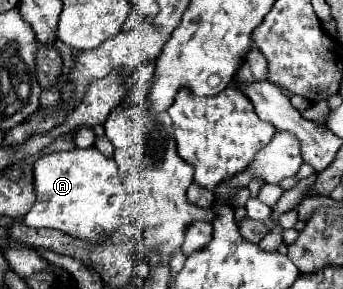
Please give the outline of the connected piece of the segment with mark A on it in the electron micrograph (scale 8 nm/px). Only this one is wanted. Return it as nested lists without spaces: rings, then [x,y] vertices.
[[[93,146],[43,156],[33,164],[33,180],[37,200],[25,216],[27,226],[57,228],[83,240],[101,240],[119,228],[127,192],[113,158],[105,158]]]

